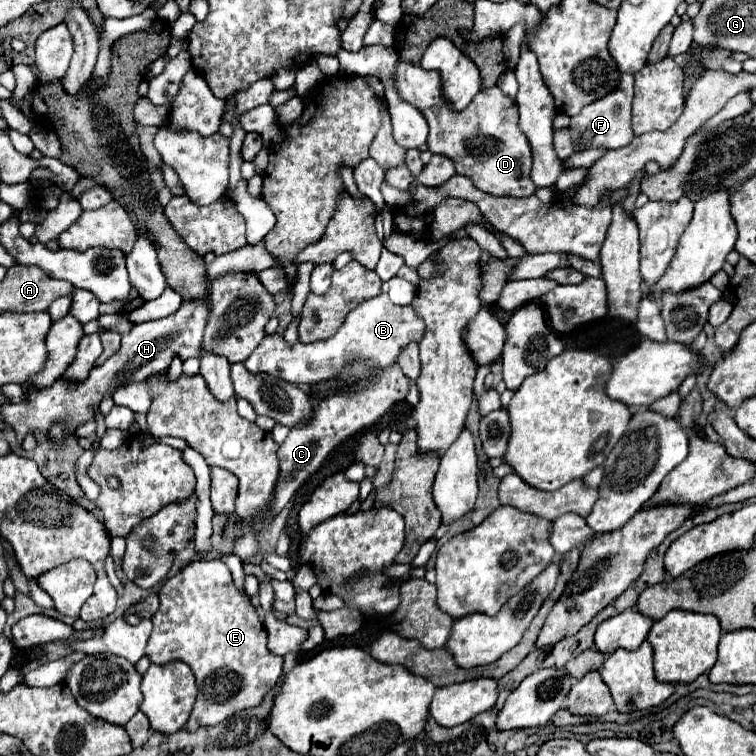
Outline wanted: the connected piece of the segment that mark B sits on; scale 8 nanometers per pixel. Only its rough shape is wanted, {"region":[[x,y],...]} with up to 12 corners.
{"region":[[387,293],[317,343],[267,335],[249,373],[333,379],[351,359],[381,367],[419,343],[425,323]]}

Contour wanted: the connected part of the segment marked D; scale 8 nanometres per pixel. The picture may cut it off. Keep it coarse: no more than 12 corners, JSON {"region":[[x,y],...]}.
{"region":[[401,61],[429,151],[495,197],[535,193],[515,99],[499,87],[451,111],[439,73]]}

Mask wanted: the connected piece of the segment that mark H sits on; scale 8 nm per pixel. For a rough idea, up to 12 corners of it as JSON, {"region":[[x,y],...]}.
{"region":[[209,303],[123,333],[85,383],[25,387],[3,405],[19,445],[61,421],[75,437],[103,395],[199,357]]}

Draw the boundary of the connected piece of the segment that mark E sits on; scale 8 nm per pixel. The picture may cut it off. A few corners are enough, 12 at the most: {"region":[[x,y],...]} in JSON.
{"region":[[223,561],[159,591],[145,655],[197,679],[187,731],[257,707],[281,677]]}

